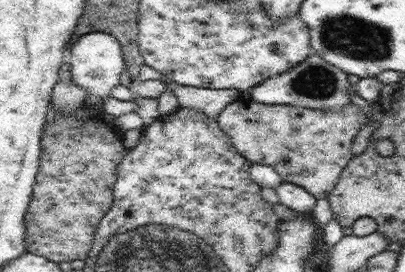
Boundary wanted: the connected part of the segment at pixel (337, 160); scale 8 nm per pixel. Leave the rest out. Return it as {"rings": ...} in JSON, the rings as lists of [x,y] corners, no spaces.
{"rings":[[[242,98],[228,104],[216,122],[248,162],[270,166],[282,182],[304,188],[316,200],[326,200],[338,184],[342,170],[354,158],[352,142],[360,126],[368,124],[370,118],[354,104],[338,110],[312,110],[284,104],[258,104],[250,98]]]}

